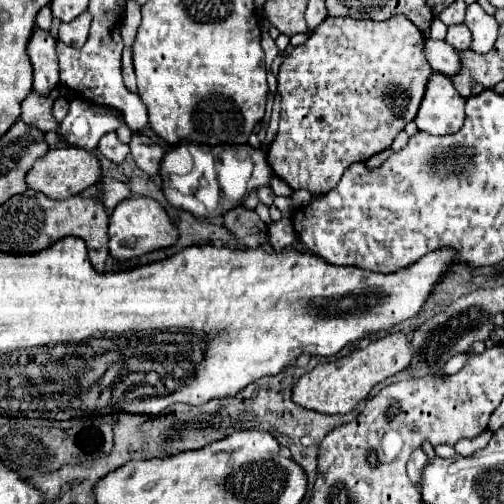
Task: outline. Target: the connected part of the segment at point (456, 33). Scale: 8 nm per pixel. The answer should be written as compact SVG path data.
M458 24L458 26L450 26L448 34L446 34L446 42L452 44L458 52L468 50L470 42L472 42L472 32L466 28L466 24Z

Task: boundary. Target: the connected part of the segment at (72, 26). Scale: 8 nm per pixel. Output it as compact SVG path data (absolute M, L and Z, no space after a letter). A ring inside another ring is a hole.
M84 12L80 14L76 20L72 22L62 22L60 24L60 40L68 46L74 46L74 48L80 48L84 42L86 42L86 34L90 30L90 22L92 22L92 16L90 12Z

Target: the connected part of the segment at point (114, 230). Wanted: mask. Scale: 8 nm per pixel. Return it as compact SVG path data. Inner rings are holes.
M134 194L134 196L122 200L114 208L114 212L110 216L108 238L110 238L112 258L124 262L124 260L132 260L132 258L138 258L142 254L148 254L148 252L154 252L160 248L174 246L178 240L178 228L172 224L170 216L156 200L152 200L148 196Z

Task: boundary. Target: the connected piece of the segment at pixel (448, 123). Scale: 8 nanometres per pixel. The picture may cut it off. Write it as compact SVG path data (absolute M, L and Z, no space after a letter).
M434 74L428 82L422 106L416 116L418 130L428 134L450 134L458 132L464 124L466 100L456 92L452 80L442 74Z

